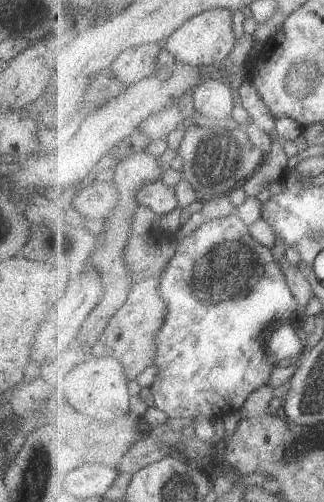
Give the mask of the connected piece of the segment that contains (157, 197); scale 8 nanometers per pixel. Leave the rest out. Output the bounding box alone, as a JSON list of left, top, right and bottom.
[137,179,181,216]

